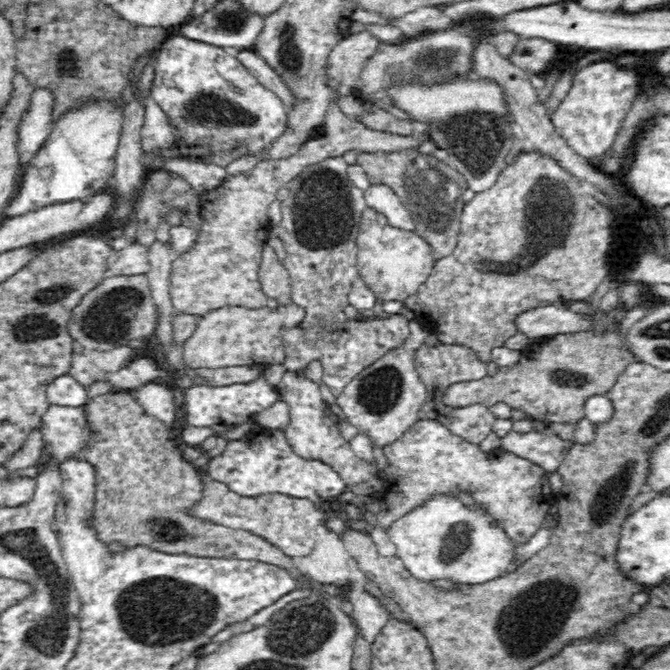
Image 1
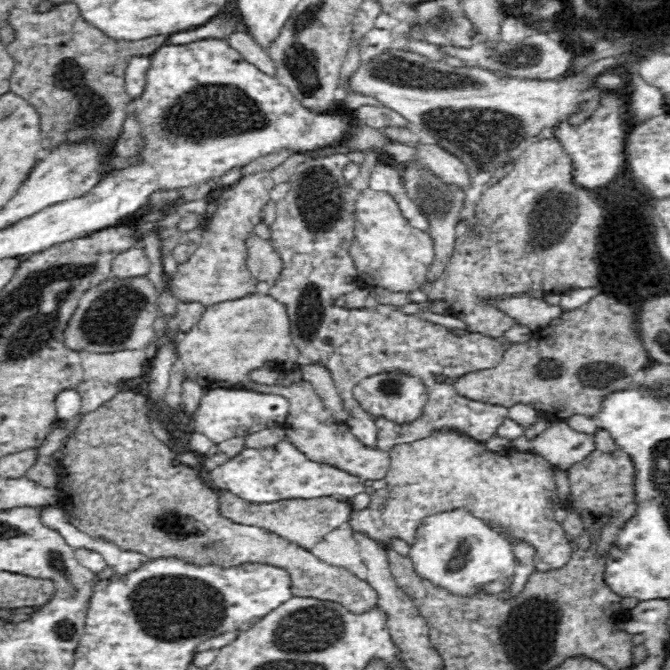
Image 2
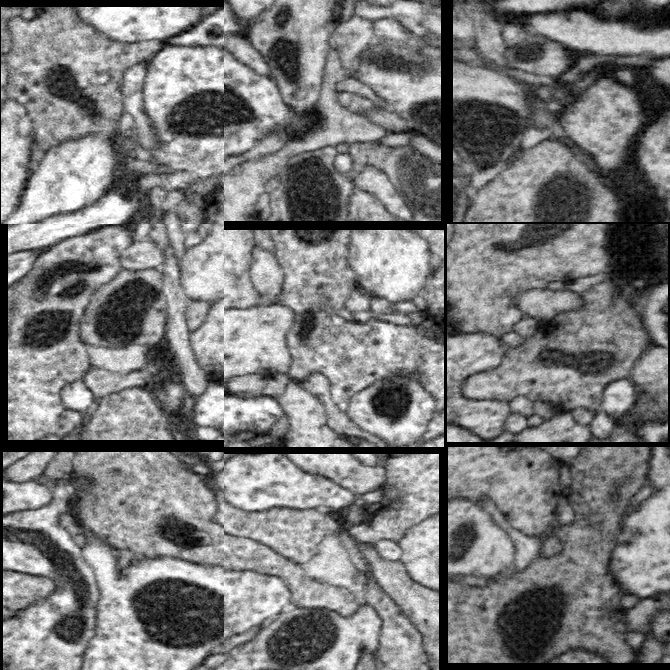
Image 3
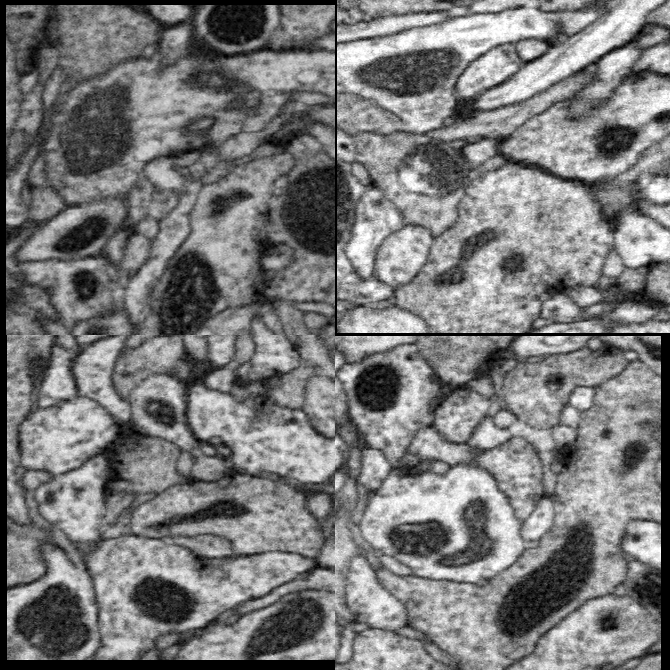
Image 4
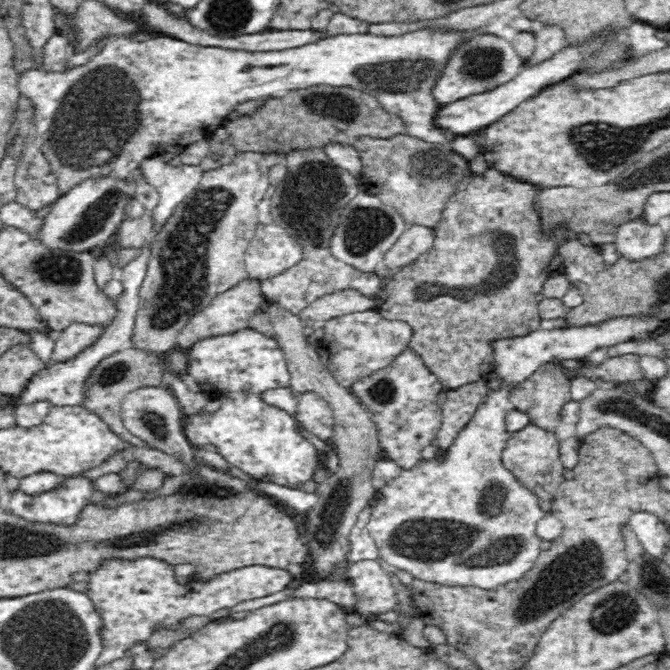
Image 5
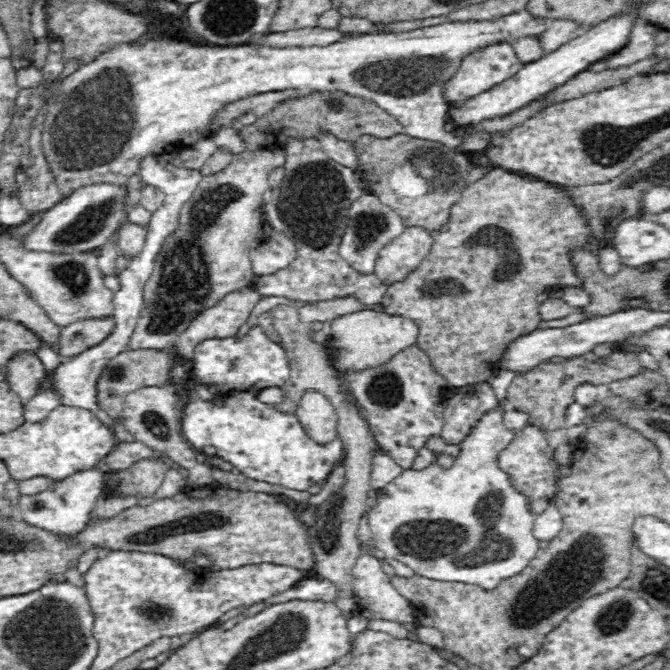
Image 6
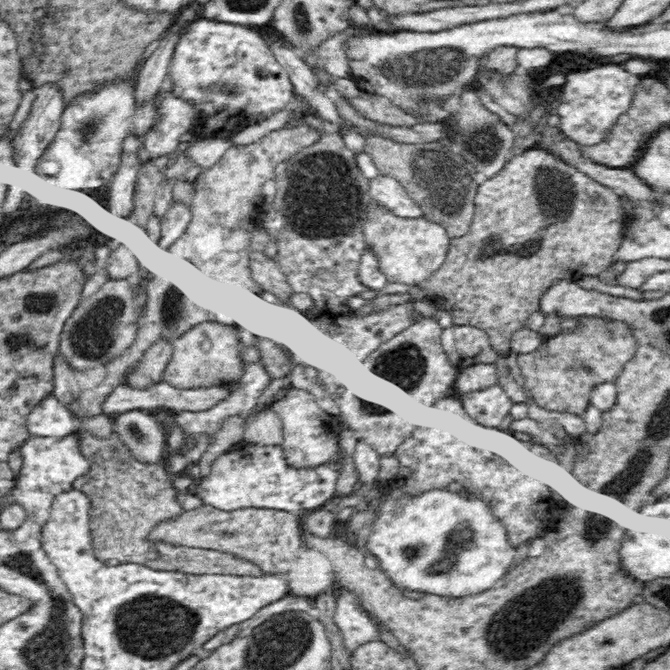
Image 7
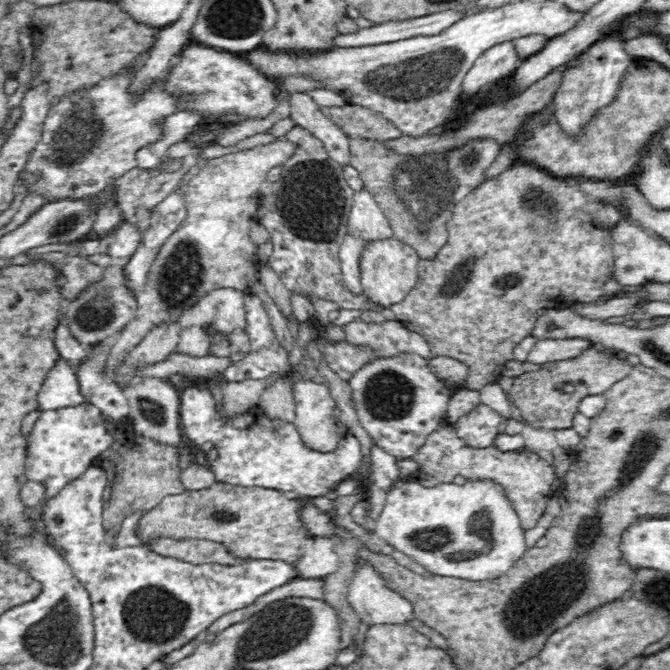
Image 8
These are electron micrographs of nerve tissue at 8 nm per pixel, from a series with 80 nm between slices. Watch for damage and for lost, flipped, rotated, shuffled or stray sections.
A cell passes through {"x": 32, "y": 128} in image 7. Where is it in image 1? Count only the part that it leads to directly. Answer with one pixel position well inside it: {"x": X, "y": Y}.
{"x": 37, "y": 123}

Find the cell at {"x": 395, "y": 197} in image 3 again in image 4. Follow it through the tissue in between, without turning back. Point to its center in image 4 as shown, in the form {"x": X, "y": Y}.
{"x": 376, "y": 218}

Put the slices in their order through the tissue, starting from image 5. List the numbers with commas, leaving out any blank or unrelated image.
5, 6, 4, 8, 7, 1, 3, 2

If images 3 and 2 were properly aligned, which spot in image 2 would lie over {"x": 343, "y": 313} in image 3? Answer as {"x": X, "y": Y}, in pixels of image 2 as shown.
{"x": 345, "y": 303}

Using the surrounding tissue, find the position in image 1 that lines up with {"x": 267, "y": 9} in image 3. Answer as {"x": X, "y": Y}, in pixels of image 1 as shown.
{"x": 274, "y": 20}

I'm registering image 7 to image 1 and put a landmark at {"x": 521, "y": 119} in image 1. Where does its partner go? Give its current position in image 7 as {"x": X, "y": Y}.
{"x": 525, "y": 119}

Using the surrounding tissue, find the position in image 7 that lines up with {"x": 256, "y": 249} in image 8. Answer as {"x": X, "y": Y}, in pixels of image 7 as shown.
{"x": 257, "y": 256}

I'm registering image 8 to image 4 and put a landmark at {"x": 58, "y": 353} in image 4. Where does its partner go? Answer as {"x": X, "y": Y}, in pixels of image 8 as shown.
{"x": 52, "y": 355}

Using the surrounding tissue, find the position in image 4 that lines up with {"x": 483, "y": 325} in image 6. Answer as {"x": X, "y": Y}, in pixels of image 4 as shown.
{"x": 484, "y": 322}

